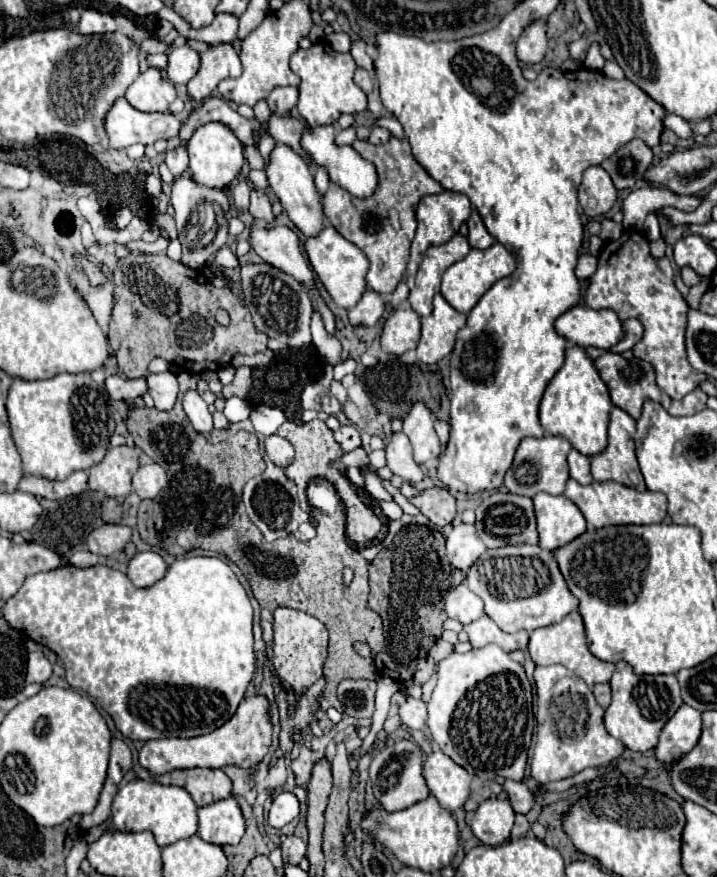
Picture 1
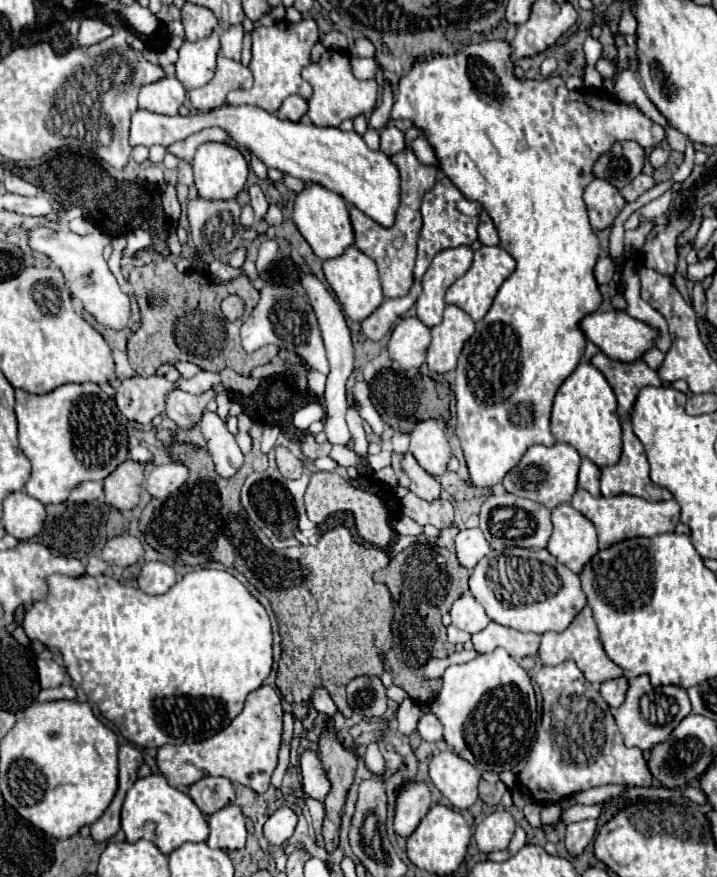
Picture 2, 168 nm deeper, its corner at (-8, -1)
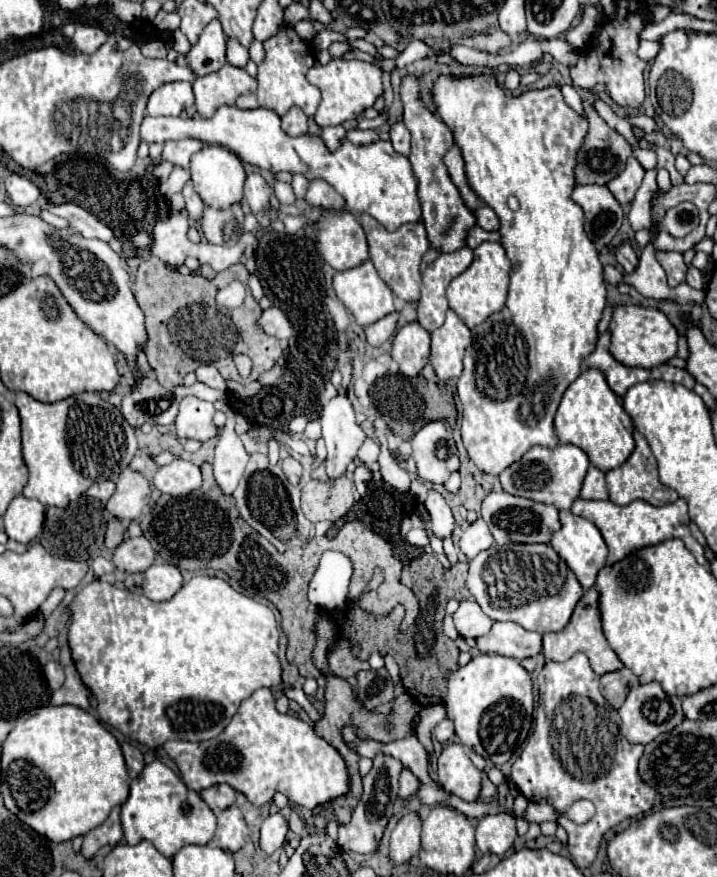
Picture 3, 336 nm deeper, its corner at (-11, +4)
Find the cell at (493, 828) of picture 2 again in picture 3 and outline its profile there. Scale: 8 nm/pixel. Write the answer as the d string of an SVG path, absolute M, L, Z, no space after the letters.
M507 812L487 814L479 820L475 838L477 838L477 848L483 854L489 854L489 852L505 854L517 838L515 818Z

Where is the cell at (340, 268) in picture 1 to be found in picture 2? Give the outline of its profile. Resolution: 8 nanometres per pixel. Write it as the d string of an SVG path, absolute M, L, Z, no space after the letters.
M356 247L346 249L346 253L342 257L336 257L334 261L324 261L324 275L328 285L336 293L344 313L356 323L362 323L366 317L370 317L384 301L376 263L370 257L366 257L362 251L358 251Z

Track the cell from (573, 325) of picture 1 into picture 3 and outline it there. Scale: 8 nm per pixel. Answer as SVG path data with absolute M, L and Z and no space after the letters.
M617 306L609 324L611 334L611 354L625 366L653 368L665 364L677 354L677 330L667 320L667 316L653 308L641 306Z

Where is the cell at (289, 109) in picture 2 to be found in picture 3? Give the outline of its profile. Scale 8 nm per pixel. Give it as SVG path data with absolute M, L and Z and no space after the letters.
M297 106L289 108L289 112L281 118L281 122L283 122L283 130L291 136L301 136L307 132L307 116Z

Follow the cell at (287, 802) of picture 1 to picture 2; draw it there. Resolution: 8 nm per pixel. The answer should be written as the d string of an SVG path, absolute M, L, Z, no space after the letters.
M280 807L276 809L268 821L264 823L264 839L272 845L272 847L282 847L290 835L294 833L296 827L296 813L290 807Z

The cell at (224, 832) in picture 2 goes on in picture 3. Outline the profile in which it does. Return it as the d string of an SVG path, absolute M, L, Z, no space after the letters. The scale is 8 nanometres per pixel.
M235 804L217 812L217 832L213 838L213 846L237 852L245 846L245 838L247 838L247 824L243 820L241 810Z

